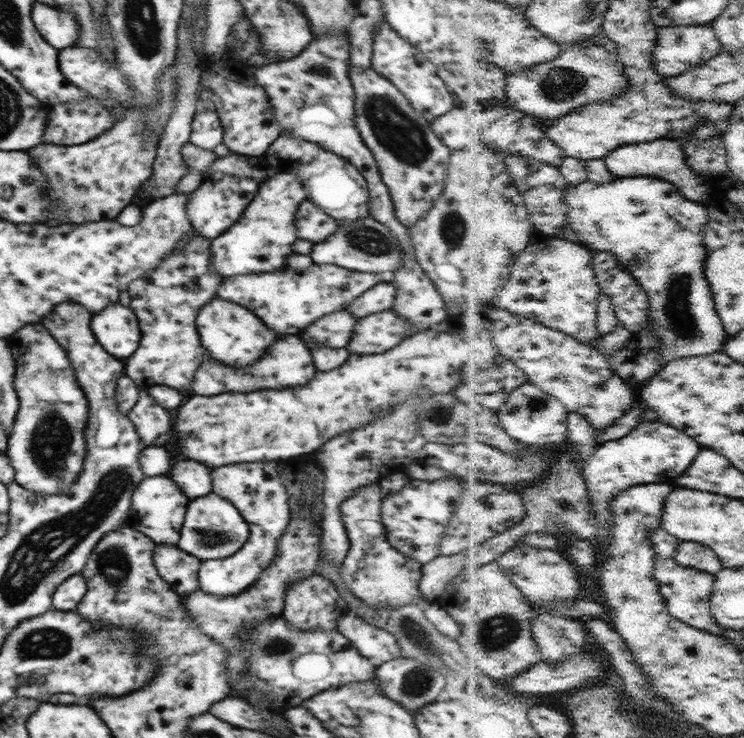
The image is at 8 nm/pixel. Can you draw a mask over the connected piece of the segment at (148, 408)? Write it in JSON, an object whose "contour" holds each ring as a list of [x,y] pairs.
{"contour":[[[140,390],[136,404],[127,412],[146,446],[164,446],[172,436],[172,416],[146,392]]]}

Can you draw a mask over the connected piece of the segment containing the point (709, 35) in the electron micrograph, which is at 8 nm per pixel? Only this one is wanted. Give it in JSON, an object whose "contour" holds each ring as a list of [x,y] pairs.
{"contour":[[[714,22],[695,26],[662,27],[656,52],[658,72],[664,76],[680,76],[691,68],[718,56],[724,46],[713,24]]]}

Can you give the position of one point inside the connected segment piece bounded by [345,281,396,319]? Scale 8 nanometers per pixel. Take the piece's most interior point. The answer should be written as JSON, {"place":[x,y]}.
{"place":[381,296]}

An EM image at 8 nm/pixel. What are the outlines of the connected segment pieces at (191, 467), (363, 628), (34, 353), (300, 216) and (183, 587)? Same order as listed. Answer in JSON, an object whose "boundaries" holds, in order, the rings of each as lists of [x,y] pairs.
{"boundaries":[[[[194,460],[176,462],[170,478],[180,486],[181,491],[190,499],[197,499],[212,492],[210,484],[210,468]]],[[[353,611],[345,612],[336,622],[336,630],[350,640],[354,648],[367,659],[380,658],[385,663],[403,656],[393,634],[366,622]]],[[[41,322],[25,324],[17,330],[13,338],[7,340],[7,343],[11,347],[12,358],[16,360],[14,386],[19,398],[19,409],[8,434],[6,452],[15,470],[14,481],[22,488],[40,495],[57,495],[62,491],[68,491],[69,486],[82,472],[85,461],[85,428],[88,422],[89,402],[77,383],[69,356]]],[[[308,200],[297,206],[295,214],[298,238],[302,238],[302,240],[322,242],[338,228],[337,219],[328,216]]],[[[155,545],[153,561],[158,574],[180,595],[199,588],[198,571],[201,560],[180,550],[177,545]]]]}

